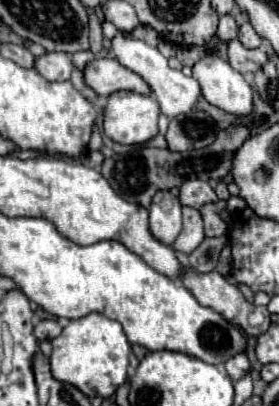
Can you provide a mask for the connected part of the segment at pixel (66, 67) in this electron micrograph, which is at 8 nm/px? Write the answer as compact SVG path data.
M48 52L42 58L36 58L34 70L46 80L70 80L72 62L64 52Z

